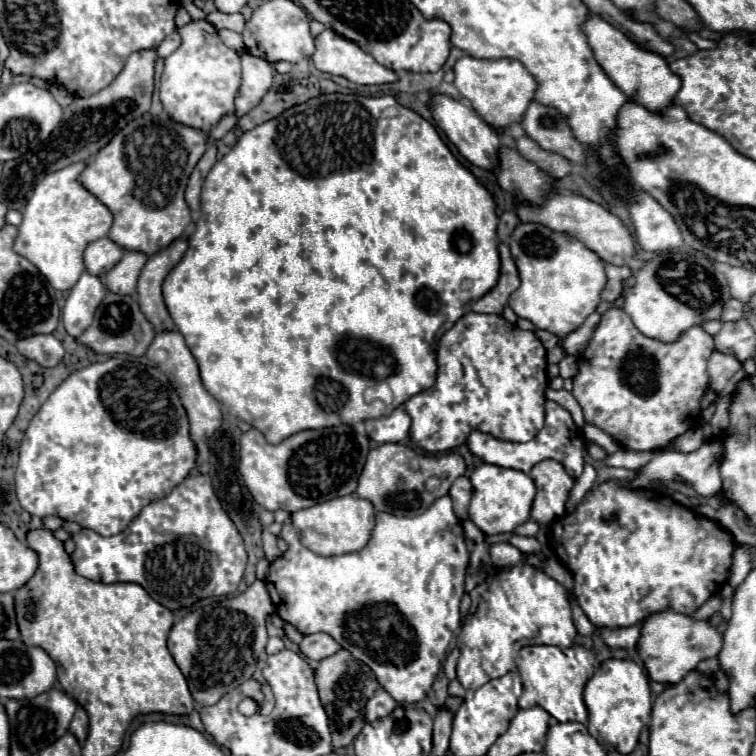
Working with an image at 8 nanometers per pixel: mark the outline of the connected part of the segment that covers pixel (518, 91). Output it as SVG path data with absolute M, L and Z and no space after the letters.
M462 56L454 64L454 76L456 90L470 100L478 116L492 128L504 128L520 122L536 92L536 80L518 60L478 60Z

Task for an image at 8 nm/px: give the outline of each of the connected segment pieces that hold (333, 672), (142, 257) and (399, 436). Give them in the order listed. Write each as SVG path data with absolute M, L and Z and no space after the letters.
M340 650L334 656L322 660L314 668L314 680L316 680L318 692L320 692L324 710L328 712L328 718L330 718L332 746L334 748L346 748L348 744L354 742L354 738L360 734L362 726L366 724L364 708L366 708L368 698L378 688L378 680L376 680L376 676L372 674L372 670L368 666L364 666L362 662L352 658L352 654L346 652L346 650Z
M124 252L122 260L104 278L104 286L110 292L120 292L122 296L134 294L140 270L146 264L146 260L148 256L142 252Z
M400 406L394 412L390 412L388 416L366 420L364 426L366 426L366 434L374 442L380 442L380 444L382 442L400 442L400 440L406 440L406 436L408 436L410 416Z

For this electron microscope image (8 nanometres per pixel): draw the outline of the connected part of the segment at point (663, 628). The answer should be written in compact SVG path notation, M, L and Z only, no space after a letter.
M664 610L664 612L648 616L642 622L638 654L646 666L648 676L654 682L662 682L662 684L680 682L690 670L698 666L700 660L716 656L720 648L722 648L722 634L718 634L716 628L710 626L710 622L694 620L686 614Z

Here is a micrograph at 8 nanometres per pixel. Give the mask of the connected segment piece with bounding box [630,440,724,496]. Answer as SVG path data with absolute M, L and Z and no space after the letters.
M718 440L704 442L696 452L680 454L674 450L660 450L654 454L654 458L640 468L638 478L632 480L630 488L652 488L658 480L684 480L688 482L700 496L716 496L722 490L722 478L718 474L720 460L722 460L722 444Z

